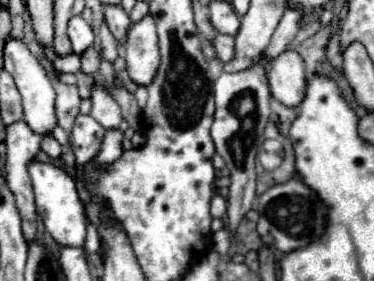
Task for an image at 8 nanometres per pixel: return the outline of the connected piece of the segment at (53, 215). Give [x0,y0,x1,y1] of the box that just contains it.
[29,161,87,247]

